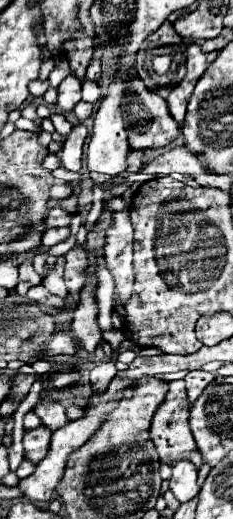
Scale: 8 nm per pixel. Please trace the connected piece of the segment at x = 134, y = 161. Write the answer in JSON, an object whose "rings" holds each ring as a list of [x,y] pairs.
{"rings":[[[131,150],[127,162],[129,162],[129,168],[123,172],[123,176],[117,176],[115,180],[123,180],[127,174],[141,170],[141,166],[143,166],[143,150]]]}

